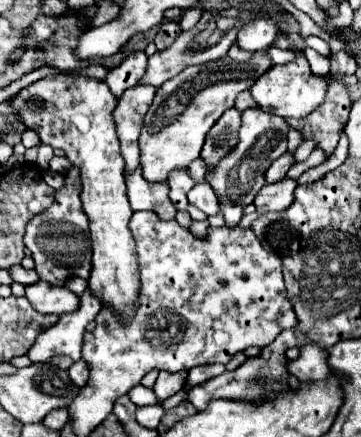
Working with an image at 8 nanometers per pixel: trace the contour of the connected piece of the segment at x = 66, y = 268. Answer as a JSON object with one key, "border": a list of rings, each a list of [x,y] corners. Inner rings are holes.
{"border":[[[76,166],[64,174],[64,186],[56,190],[54,204],[28,222],[24,244],[32,252],[34,270],[38,272],[40,280],[46,280],[54,286],[64,286],[66,278],[70,276],[80,276],[84,280],[90,278],[92,246],[88,218],[80,206],[80,170]],[[64,228],[70,228],[70,232]]]}

